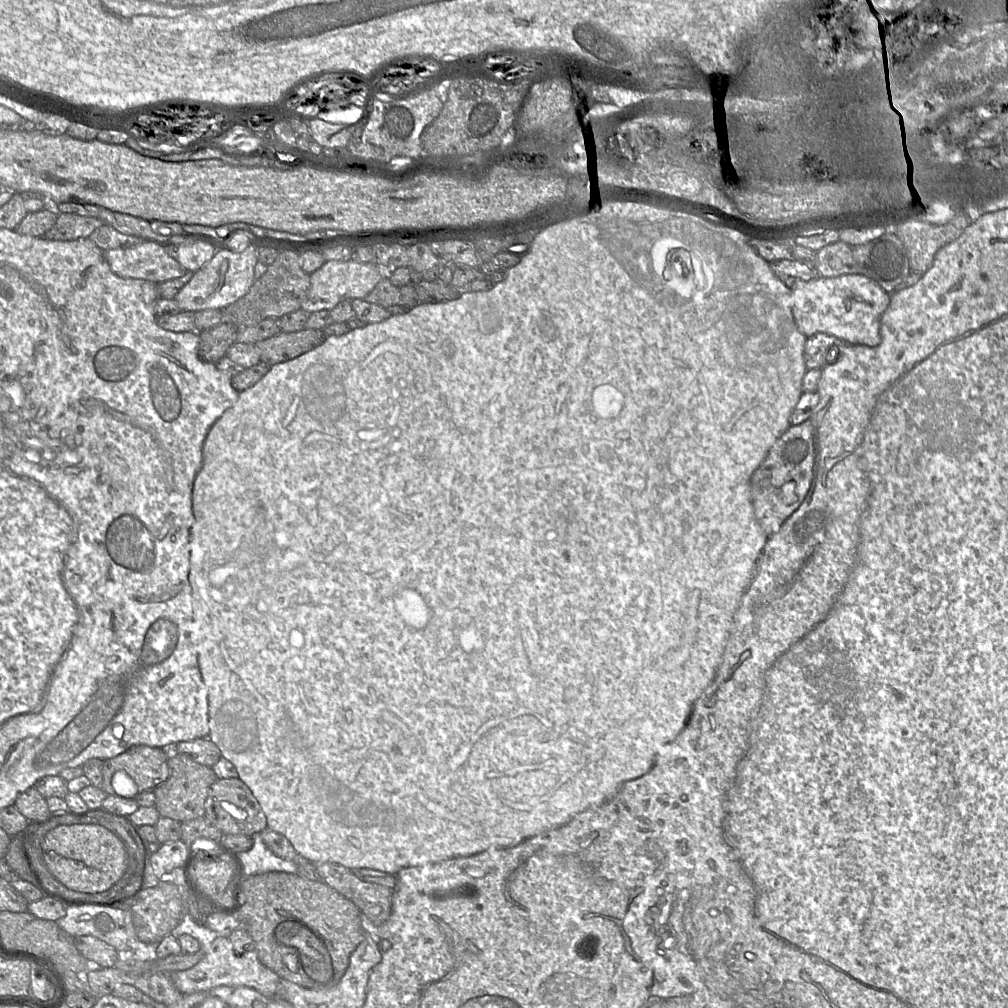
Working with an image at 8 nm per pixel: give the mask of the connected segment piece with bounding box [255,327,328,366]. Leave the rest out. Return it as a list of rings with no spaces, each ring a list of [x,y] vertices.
[[[303,328],[277,335],[255,343],[261,361],[270,366],[300,357],[328,340],[322,329]]]

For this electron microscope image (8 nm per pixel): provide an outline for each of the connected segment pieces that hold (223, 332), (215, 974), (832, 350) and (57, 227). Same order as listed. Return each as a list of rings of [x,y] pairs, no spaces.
[[[229,321],[199,332],[199,356],[202,360],[217,363],[227,355],[229,348],[236,343],[238,327]]]
[[[218,936],[209,951],[192,968],[171,975],[176,988],[183,995],[202,992],[219,986],[245,986],[255,989],[268,998],[277,996],[280,977],[264,966],[258,959],[256,949],[253,952],[238,953],[234,950],[229,938]]]
[[[817,333],[809,337],[804,348],[807,371],[822,370],[828,363],[834,362],[844,344],[840,339],[825,333]]]
[[[60,213],[55,224],[45,233],[44,237],[57,241],[88,238],[102,225],[104,225],[104,222],[95,217],[80,216],[74,213]]]

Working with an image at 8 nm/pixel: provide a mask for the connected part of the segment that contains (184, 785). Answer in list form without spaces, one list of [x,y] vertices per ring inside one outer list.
[[[172,750],[168,757],[169,776],[156,786],[155,795],[159,814],[180,822],[205,816],[205,802],[211,785],[218,779],[212,767],[202,765],[188,754]]]

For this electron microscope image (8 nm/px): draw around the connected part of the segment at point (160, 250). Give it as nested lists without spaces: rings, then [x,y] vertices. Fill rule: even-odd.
[[[145,240],[132,247],[110,249],[104,251],[104,255],[112,271],[124,278],[142,279],[151,281],[153,283],[162,283],[168,280],[179,278],[187,272],[187,270],[177,260],[167,253],[164,244],[153,240]]]

